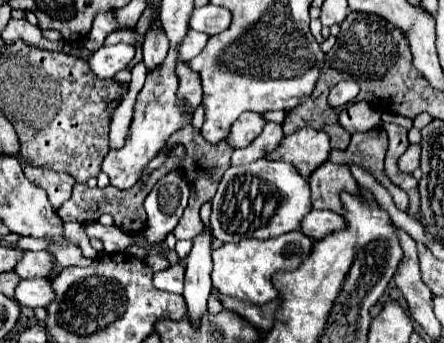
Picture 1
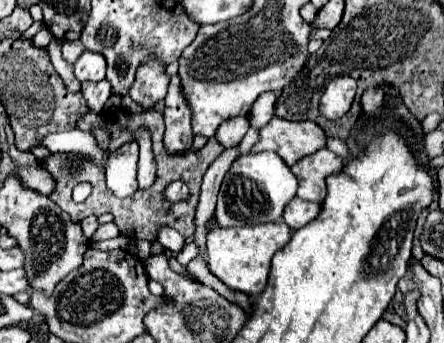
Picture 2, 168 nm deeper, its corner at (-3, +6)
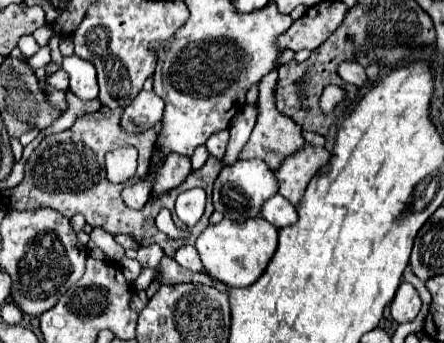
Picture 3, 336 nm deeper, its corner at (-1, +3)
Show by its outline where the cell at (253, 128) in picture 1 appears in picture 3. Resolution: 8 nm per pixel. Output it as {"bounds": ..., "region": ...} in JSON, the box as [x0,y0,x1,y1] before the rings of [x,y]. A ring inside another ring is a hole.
{"bounds":[205,131,229,161],"region":[[[217,131],[217,135],[211,135],[211,139],[205,143],[209,155],[213,155],[215,159],[223,161],[225,157],[225,149],[227,149],[227,141],[229,141],[229,131]]]}

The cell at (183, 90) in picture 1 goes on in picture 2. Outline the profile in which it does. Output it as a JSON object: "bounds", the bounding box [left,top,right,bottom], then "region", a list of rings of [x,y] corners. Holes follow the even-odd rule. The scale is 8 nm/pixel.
{"bounds":[165,74,193,154],"region":[[[175,74],[171,76],[169,92],[165,96],[165,146],[171,154],[185,152],[193,144],[193,130],[191,130],[191,106],[183,96],[181,78]]]}

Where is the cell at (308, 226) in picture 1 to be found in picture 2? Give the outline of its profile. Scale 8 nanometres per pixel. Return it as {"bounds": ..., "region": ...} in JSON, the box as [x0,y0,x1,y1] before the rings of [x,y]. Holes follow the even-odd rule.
{"bounds":[283,200,321,230],"region":[[[291,200],[291,204],[287,204],[283,220],[287,222],[289,228],[299,230],[303,226],[307,226],[309,222],[313,222],[321,212],[321,204],[317,202],[307,202],[307,200]]]}

